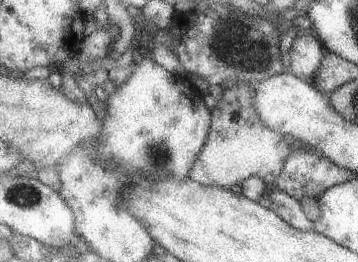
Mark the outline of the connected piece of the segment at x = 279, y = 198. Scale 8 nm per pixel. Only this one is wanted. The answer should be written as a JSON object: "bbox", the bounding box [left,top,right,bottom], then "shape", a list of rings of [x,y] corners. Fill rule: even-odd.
{"bbox":[266,188,314,231],"shape":[[[271,188],[266,194],[269,198],[270,206],[283,220],[286,220],[291,226],[304,231],[313,231],[314,222],[307,218],[307,214],[301,208],[301,202],[295,197],[289,196],[286,192],[279,191],[277,188]]]}

